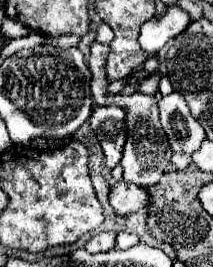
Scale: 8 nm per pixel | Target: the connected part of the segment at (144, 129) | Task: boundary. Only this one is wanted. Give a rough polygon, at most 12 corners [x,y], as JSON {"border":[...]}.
{"border":[[106,58],[92,64],[92,96],[126,112],[124,180],[154,186],[172,148],[148,94],[110,94]]}

